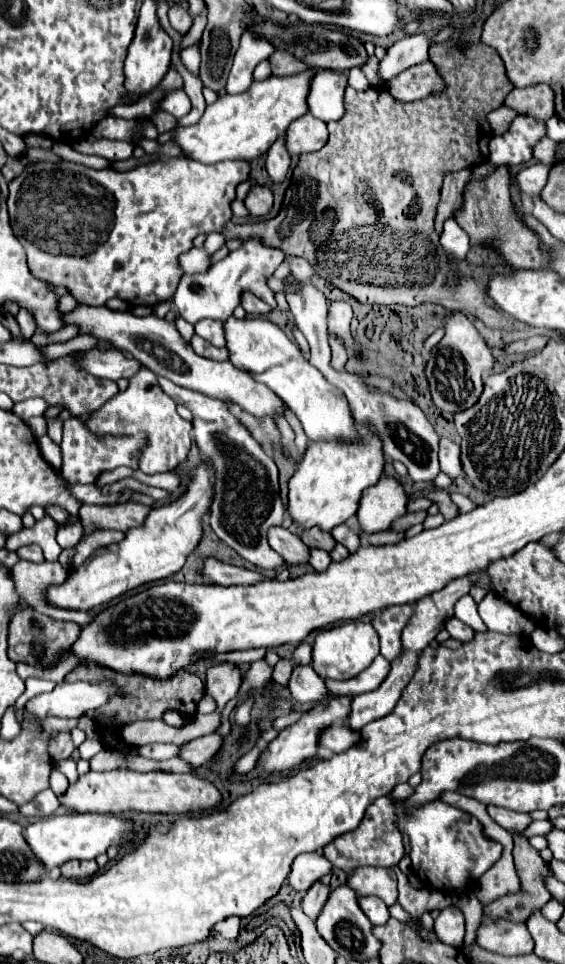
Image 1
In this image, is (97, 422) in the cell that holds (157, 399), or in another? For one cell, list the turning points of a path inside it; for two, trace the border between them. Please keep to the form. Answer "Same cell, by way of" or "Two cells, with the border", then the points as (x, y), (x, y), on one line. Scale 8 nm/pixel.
Same cell, by way of (130, 399)

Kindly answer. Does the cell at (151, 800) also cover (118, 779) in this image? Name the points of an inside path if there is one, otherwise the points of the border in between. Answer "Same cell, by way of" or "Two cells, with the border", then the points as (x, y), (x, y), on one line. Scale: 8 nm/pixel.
Same cell, by way of (132, 794)

